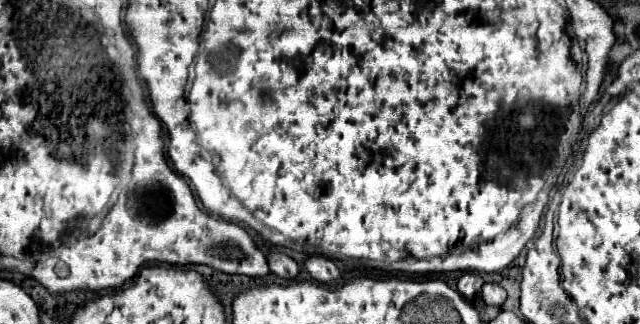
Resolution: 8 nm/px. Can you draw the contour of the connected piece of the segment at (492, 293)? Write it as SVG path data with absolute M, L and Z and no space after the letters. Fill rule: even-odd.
M483 284L483 300L489 306L501 306L507 298L507 292L497 284Z

